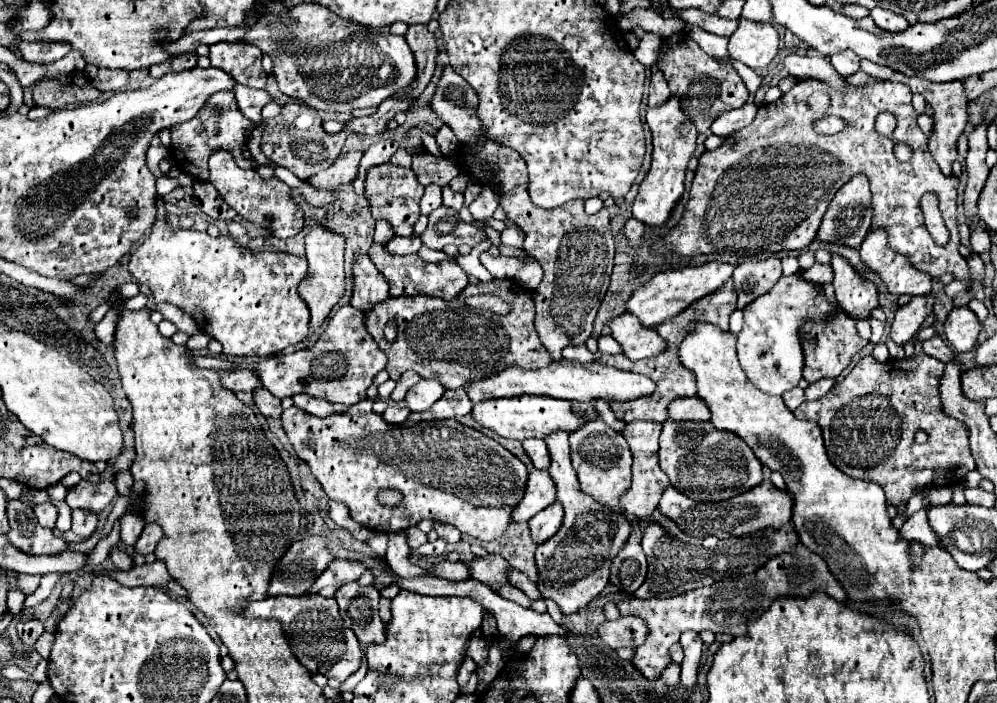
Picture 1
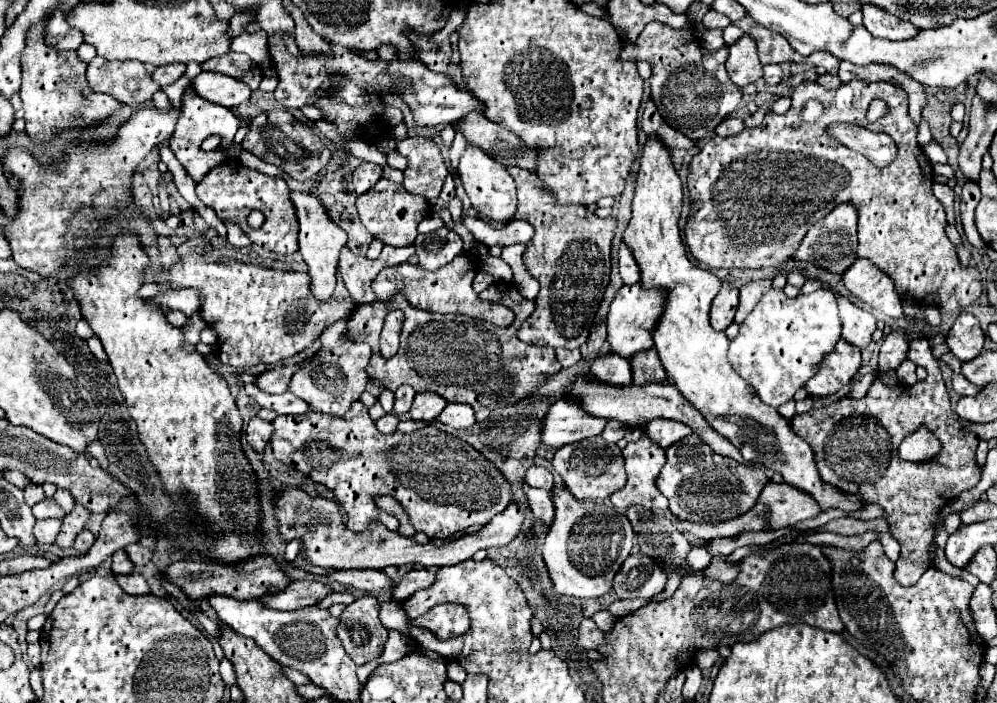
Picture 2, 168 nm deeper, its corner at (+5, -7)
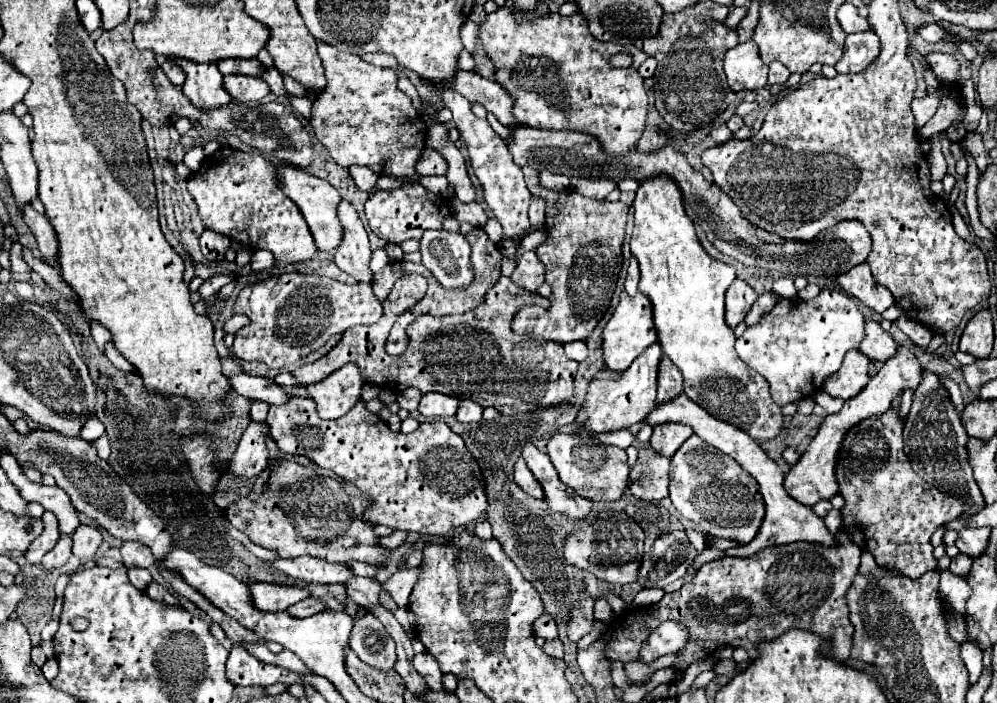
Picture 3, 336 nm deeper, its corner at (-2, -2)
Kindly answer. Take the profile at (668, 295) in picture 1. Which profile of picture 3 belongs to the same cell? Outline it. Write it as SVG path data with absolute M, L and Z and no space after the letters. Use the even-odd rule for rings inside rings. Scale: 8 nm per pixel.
M628 293L620 295L620 303L616 305L614 315L610 317L608 325L604 327L602 333L604 339L604 365L608 369L614 371L624 371L628 369L628 365L644 353L644 349L648 349L652 343L656 343L656 329L652 325L652 303L646 295L636 293L634 297L630 297Z

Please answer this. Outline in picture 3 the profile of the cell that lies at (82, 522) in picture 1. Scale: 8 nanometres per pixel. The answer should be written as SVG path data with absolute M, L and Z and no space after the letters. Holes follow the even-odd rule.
M80 525L74 533L72 533L72 553L80 559L86 561L90 557L94 557L94 553L98 551L98 547L102 545L102 533L98 531L98 527L94 525Z

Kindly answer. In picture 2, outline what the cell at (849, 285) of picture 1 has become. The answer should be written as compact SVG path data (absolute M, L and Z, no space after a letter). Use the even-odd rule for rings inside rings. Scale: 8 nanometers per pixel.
M835 292L835 296L837 296L837 304L839 304L839 314L841 314L841 320L843 320L843 338L849 344L863 350L865 346L869 346L871 336L877 328L873 314L863 312L861 308L853 306L847 298L839 296L837 292Z

